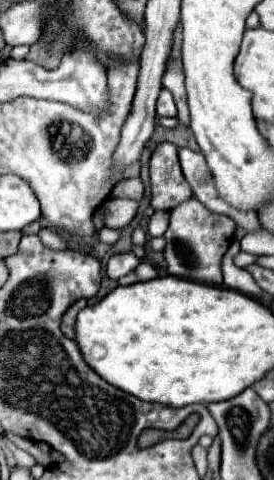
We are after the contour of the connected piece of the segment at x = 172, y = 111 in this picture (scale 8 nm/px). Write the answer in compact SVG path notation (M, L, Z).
M168 89L160 91L156 113L158 113L158 117L176 117L176 103L174 103L172 93Z

